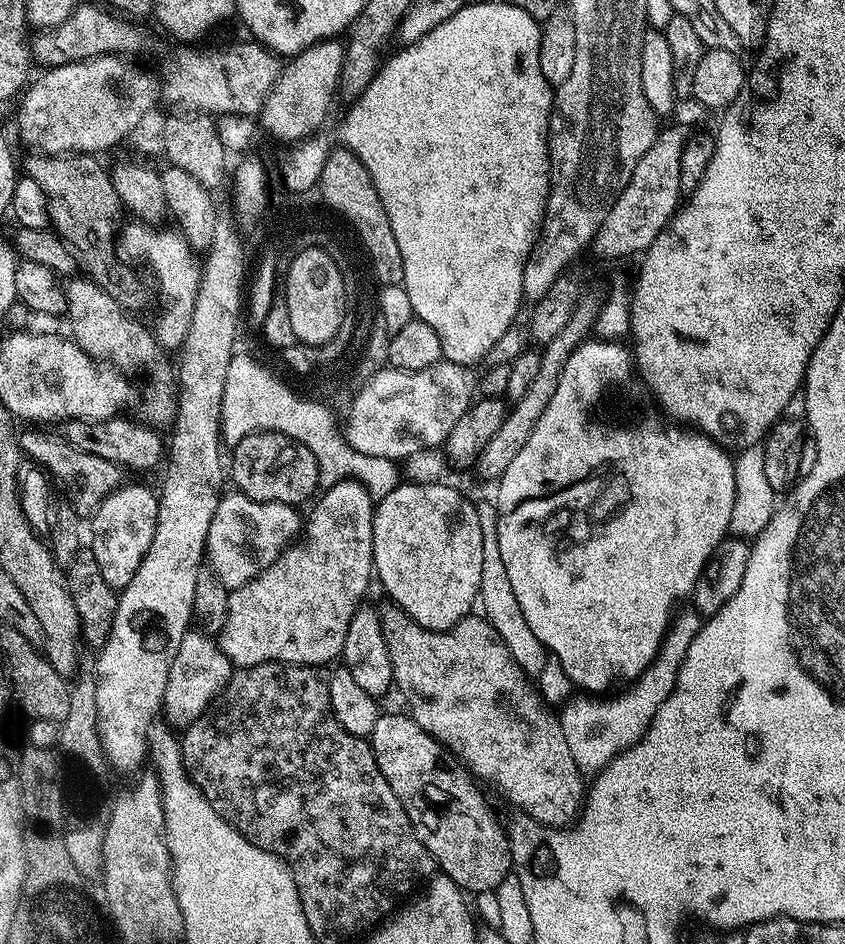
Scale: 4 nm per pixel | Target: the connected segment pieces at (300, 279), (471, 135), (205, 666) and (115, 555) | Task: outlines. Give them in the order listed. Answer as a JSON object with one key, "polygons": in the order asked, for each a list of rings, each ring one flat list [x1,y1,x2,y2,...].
{"polygons":[[[321,248,299,250,283,279,286,282,286,306,290,310,290,330,294,330,297,341,310,345,330,342,346,313,344,280,334,259]],[[470,2,458,14,446,18,442,26,434,26,426,38,413,44,403,45,392,57,381,63,380,71,366,86,366,90,351,101,348,113,340,124,340,141,366,166,370,178,374,182,374,190,378,190,378,198,382,206,386,206,386,218,390,218,390,230,394,230,394,238,398,241,398,250,402,250,402,270,404,282,402,287,410,294,410,306,415,319,426,322,426,326,438,334,438,342,442,344,442,357,450,363,460,364,464,360,464,352,472,356,472,352,486,352,491,344,500,340,500,335,512,324,516,316,516,303,521,303,524,295,522,286,522,270,524,261,536,244,536,237,544,222,544,208,548,204,548,185,550,169,548,167,548,145,550,128,548,119,554,116,554,92,542,78,542,66,538,66,538,50,540,49,541,25,526,10,518,6,510,6,506,2,500,4,476,4]],[[203,630,188,631,182,638,182,646,178,646,178,654,174,654,164,691,162,712,173,729,183,730,203,716,209,704,228,685,233,671,232,661,209,633]],[[128,484,118,486,98,506,98,510,90,517,90,536,92,532,91,559,98,562,98,570,102,570,102,578,111,588,122,590,138,574,138,566,142,566,142,558,146,558,146,550,150,550,150,542,154,542,154,530,158,518,160,501,157,493,152,492,144,484]]]}

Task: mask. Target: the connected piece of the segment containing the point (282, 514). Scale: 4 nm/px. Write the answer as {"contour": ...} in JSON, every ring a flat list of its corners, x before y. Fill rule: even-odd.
{"contour":[[232,490,230,494,221,495,218,502,218,510,214,510,214,522,210,522,210,534,208,535,208,547,206,549,206,560,213,572,218,574,218,578,228,589,241,588,246,586,246,582,253,580,258,574,262,574,275,562,284,552,293,547,297,543,296,535,302,532,302,516,299,516,297,509,290,504,275,504,274,502,254,502,250,498,246,498,241,492]]}

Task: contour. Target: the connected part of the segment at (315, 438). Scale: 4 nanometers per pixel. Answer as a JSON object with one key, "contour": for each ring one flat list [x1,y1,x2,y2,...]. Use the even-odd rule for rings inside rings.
{"contour":[[233,351,230,366,226,366,220,415,220,434,225,445,234,446,255,432,286,434,302,442,302,446,314,454,321,485,331,486,339,480,357,480,366,486,376,502,386,498,386,494,396,488,397,461,371,457,352,449,340,435,338,422,332,418,332,412,326,405,295,396,270,369,263,368,258,361,251,360,246,353,240,351]]}

